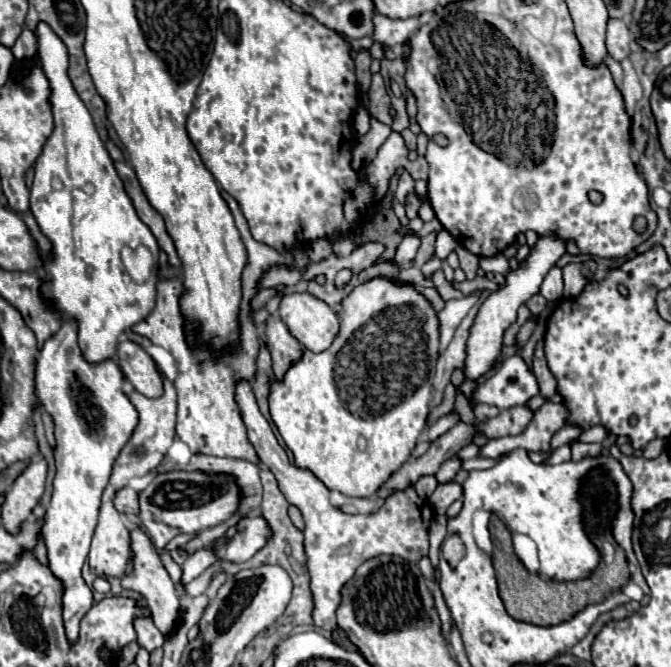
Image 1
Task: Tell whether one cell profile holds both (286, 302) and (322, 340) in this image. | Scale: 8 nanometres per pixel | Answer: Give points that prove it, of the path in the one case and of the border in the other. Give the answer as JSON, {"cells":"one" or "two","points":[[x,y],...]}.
{"cells":"one","points":[[310,320]]}

